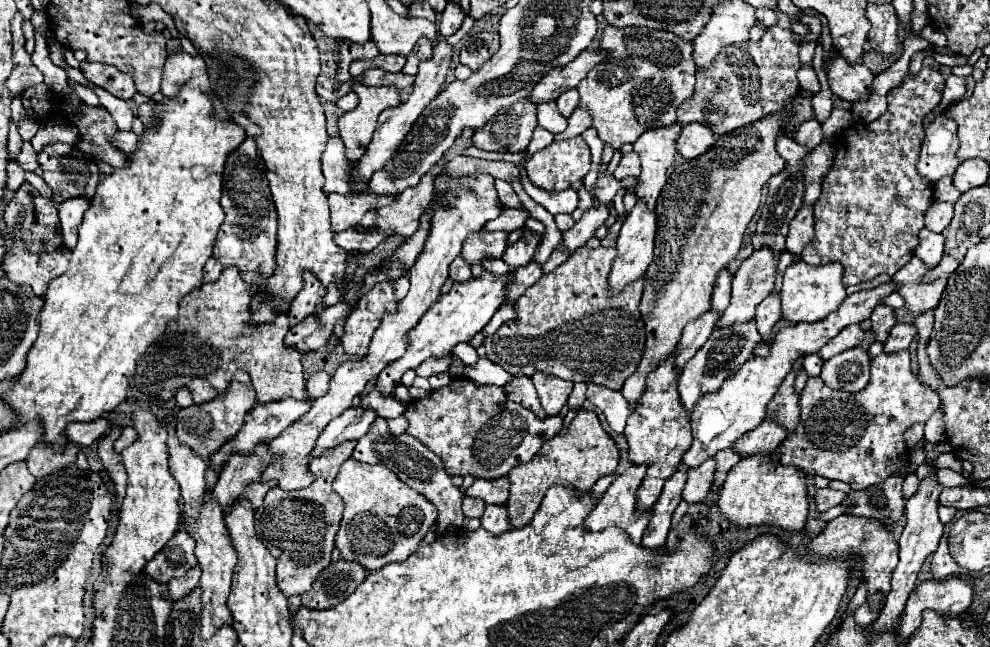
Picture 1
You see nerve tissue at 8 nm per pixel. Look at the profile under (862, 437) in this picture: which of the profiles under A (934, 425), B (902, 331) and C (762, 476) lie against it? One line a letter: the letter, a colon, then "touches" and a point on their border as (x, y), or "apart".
A: touches (931, 415)
B: touches (894, 353)
C: touches (794, 467)

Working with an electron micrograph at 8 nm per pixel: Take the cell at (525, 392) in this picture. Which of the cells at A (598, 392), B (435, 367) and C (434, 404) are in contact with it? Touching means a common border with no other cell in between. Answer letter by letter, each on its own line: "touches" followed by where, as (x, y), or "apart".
A: apart
B: apart
C: touches (521, 405)

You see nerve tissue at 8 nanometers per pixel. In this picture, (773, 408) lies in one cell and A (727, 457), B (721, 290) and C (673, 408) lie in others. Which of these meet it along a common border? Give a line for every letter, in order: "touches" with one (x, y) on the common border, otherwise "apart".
A: apart
B: apart
C: apart

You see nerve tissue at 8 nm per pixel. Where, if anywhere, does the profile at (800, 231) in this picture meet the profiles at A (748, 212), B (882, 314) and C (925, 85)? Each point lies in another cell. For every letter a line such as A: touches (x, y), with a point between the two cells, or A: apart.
A: apart
B: apart
C: touches (812, 236)

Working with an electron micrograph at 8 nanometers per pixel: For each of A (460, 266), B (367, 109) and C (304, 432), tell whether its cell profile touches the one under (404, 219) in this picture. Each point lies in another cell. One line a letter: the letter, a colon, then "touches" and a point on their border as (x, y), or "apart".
A: apart
B: apart
C: touches (434, 186)

